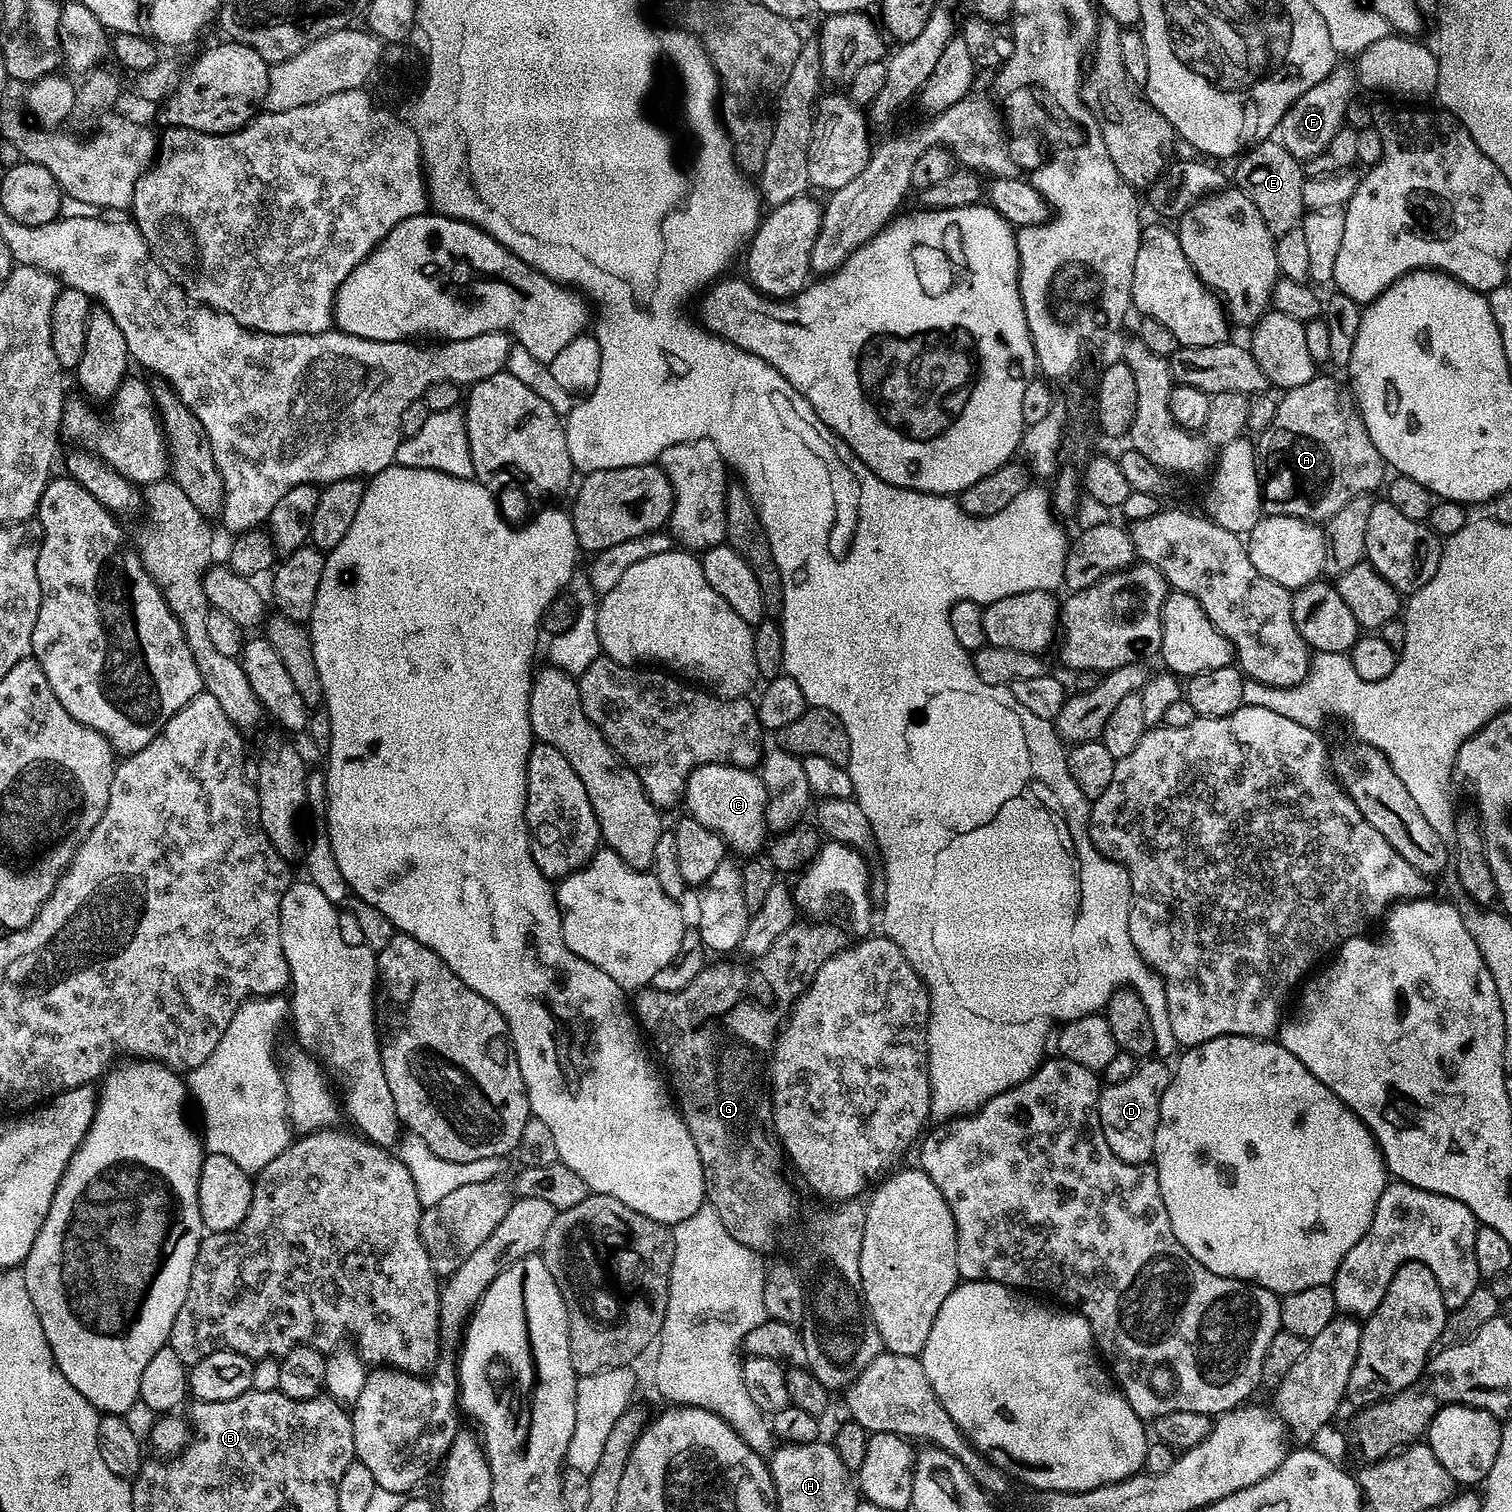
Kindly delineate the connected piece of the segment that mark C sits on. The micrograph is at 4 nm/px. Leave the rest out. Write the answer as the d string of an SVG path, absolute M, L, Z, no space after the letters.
M703 764L698 766L693 772L688 776L688 781L684 783L684 795L682 797L682 804L688 807L687 815L693 820L702 822L702 826L706 826L710 830L714 830L721 838L724 839L725 845L729 849L737 848L740 852L752 852L748 854L756 854L756 852L765 847L766 837L769 835L768 823L766 822L766 802L768 801L768 795L764 789L764 783L760 780L759 775L755 771L749 770L747 768L736 768L733 764Z

